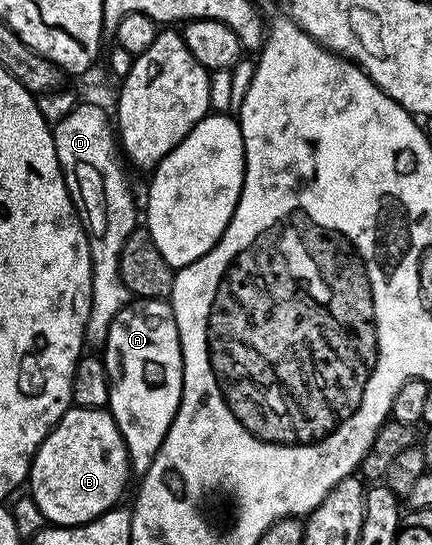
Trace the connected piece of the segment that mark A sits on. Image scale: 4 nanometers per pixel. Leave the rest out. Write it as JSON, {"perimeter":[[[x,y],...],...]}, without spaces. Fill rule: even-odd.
{"perimeter":[[[164,301],[129,302],[112,322],[108,339],[102,348],[102,358],[110,381],[110,401],[107,410],[111,411],[126,441],[128,460],[132,463],[133,472],[143,473],[150,469],[174,421],[184,388],[184,358],[180,348],[178,325],[171,306]]]}

